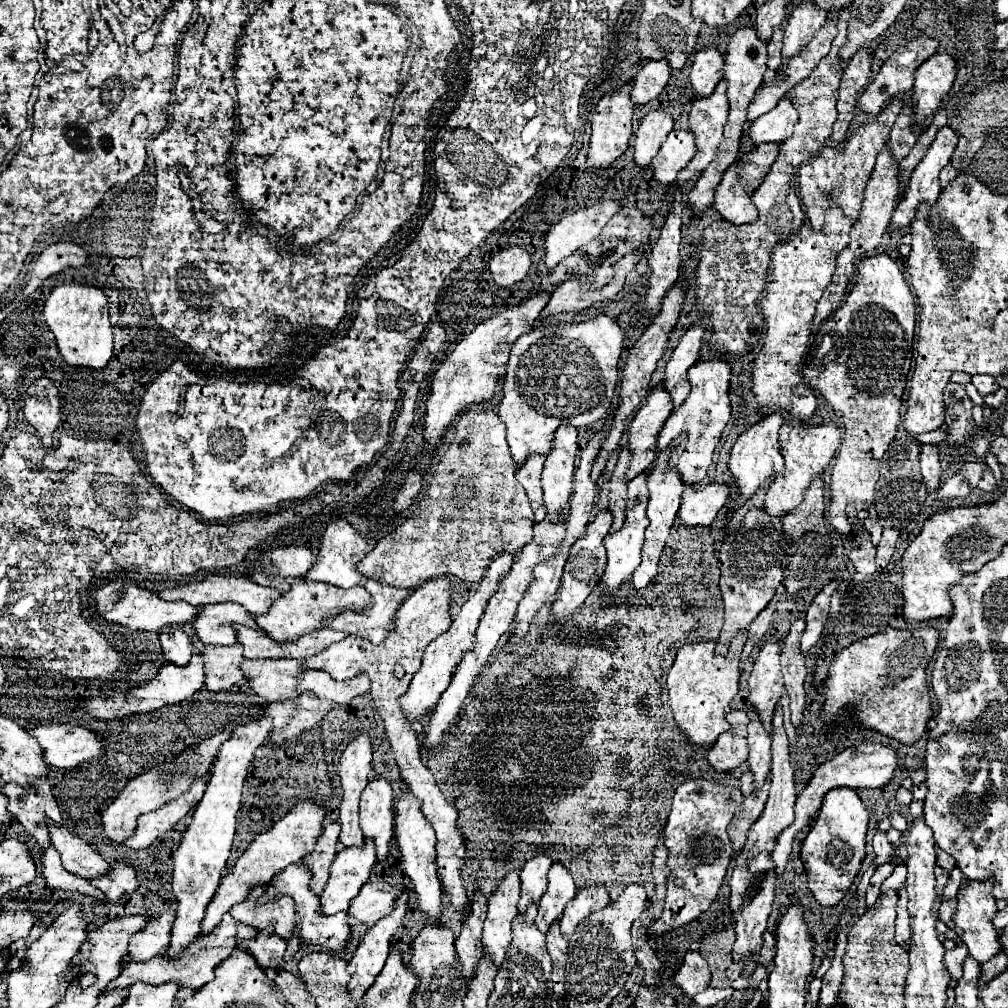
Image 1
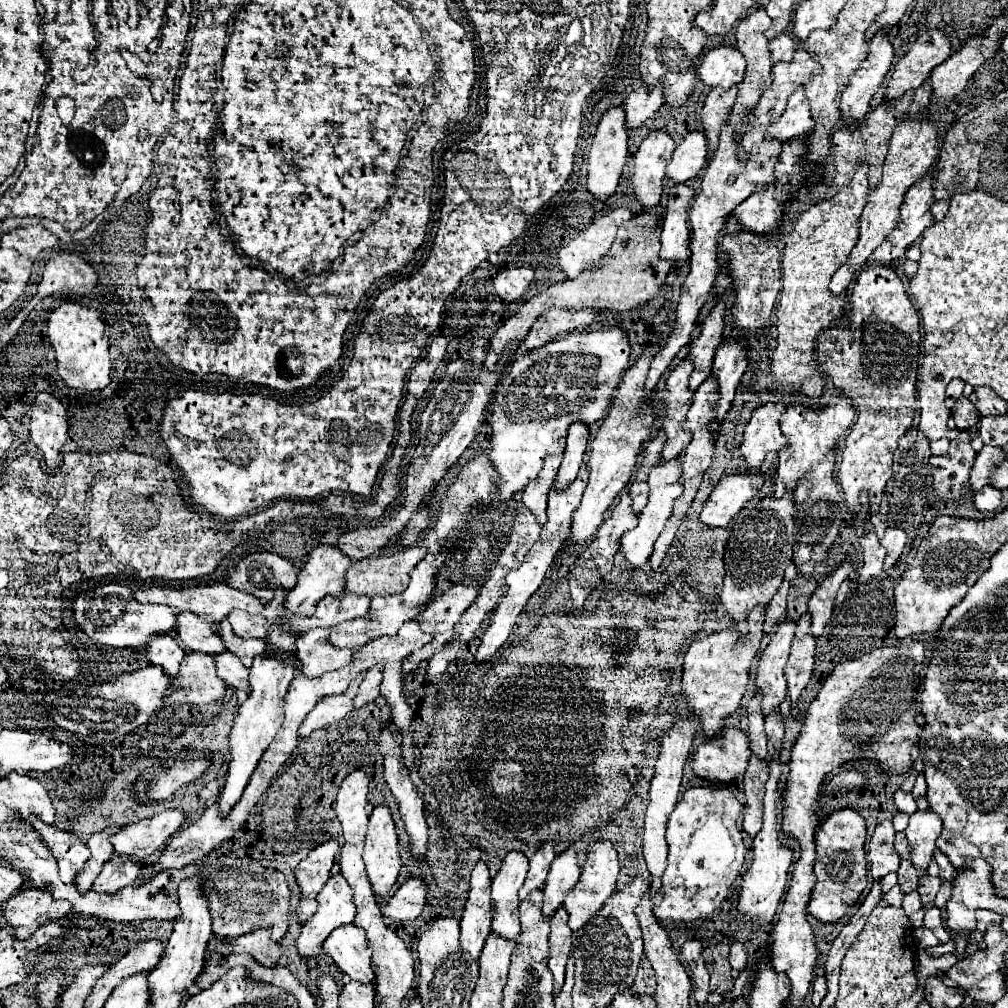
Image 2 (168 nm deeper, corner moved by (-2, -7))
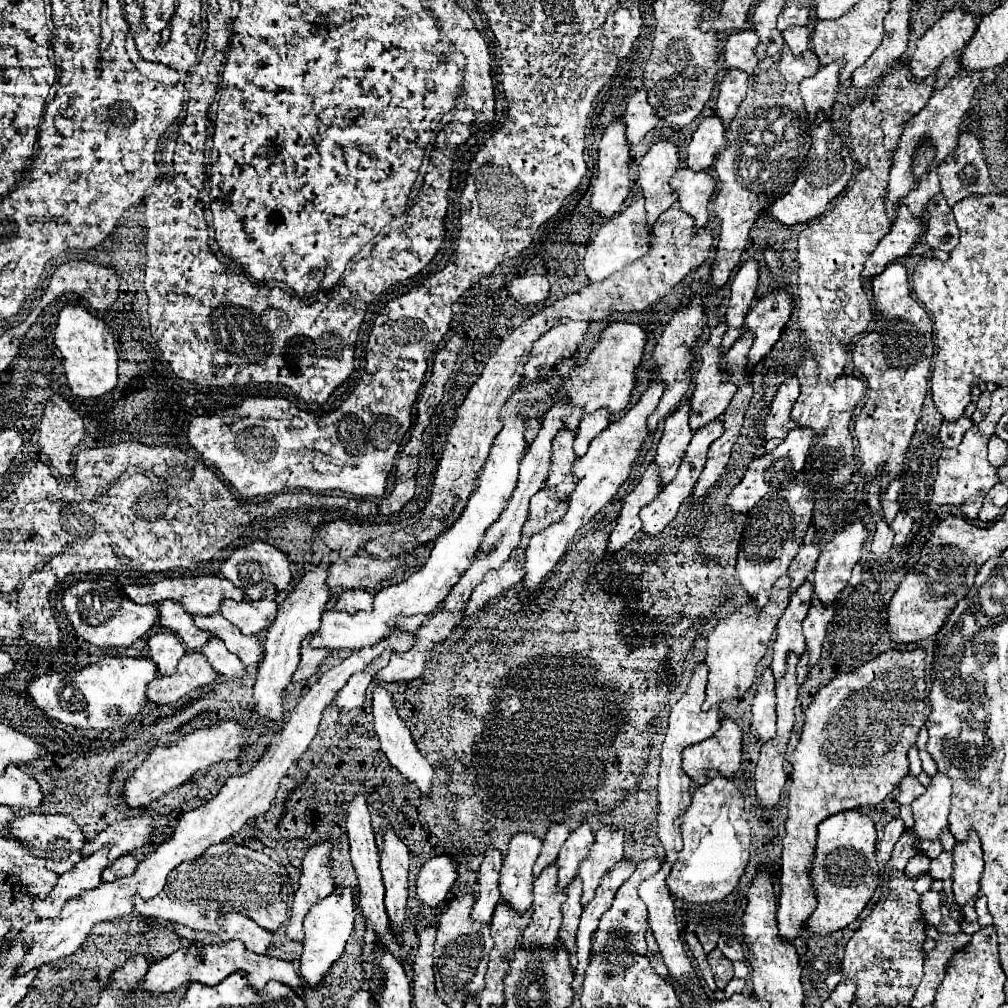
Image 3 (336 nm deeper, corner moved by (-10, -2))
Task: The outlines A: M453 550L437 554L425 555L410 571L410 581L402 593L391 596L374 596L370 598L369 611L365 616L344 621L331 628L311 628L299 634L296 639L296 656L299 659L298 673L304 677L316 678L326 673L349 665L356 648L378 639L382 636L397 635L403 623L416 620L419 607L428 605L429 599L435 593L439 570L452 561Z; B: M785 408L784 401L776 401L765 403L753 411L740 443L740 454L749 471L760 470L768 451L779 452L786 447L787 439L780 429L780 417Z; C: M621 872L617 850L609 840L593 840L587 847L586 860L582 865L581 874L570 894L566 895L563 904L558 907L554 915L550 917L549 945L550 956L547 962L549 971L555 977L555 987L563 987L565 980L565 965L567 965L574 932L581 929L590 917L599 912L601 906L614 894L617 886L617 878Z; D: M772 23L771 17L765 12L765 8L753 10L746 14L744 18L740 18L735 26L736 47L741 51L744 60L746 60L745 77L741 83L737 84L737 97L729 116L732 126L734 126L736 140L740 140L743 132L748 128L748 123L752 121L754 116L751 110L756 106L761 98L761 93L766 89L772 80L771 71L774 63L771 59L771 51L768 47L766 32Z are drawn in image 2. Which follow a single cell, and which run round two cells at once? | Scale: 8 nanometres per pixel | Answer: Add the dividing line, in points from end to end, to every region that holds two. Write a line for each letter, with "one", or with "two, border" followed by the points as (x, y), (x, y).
A: two, border (330, 628), (330, 633), (326, 639), (331, 644), (340, 648), (355, 648)
B: one
C: two, border (562, 904), (567, 914), (567, 923), (574, 931)
D: one

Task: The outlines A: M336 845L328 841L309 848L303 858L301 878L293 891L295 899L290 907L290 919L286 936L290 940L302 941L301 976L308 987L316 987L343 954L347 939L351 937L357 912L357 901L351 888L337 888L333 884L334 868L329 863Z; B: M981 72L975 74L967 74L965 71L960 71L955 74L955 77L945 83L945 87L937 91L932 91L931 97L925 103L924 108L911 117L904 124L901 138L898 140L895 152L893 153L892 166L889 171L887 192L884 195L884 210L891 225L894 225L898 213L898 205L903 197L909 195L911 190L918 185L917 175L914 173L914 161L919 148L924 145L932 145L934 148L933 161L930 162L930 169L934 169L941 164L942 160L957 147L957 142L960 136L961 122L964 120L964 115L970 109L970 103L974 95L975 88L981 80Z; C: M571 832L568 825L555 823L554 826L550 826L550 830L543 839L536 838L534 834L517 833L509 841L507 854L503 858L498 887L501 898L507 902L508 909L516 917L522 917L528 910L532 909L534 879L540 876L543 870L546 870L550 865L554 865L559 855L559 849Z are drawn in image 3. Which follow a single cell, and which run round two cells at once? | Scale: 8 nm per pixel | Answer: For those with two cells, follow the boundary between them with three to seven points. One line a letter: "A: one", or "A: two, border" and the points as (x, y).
A: two, border (336, 887), (318, 900), (306, 912), (302, 924), (302, 940)
B: one
C: two, border (542, 839), (538, 856), (531, 870), (534, 878)

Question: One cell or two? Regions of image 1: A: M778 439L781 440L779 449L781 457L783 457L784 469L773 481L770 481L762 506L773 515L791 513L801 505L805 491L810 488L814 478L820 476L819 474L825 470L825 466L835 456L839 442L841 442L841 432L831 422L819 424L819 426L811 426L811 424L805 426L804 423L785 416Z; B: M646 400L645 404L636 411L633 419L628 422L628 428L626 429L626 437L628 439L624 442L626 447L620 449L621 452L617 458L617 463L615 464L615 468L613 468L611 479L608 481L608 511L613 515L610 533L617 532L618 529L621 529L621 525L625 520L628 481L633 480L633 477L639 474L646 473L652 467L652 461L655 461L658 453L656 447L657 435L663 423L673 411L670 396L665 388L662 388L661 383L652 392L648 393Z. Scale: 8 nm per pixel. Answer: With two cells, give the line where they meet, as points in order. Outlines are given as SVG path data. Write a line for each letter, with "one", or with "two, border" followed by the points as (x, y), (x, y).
A: one
B: two, border (626, 446), (630, 457), (628, 468), (624, 475), (628, 480)

